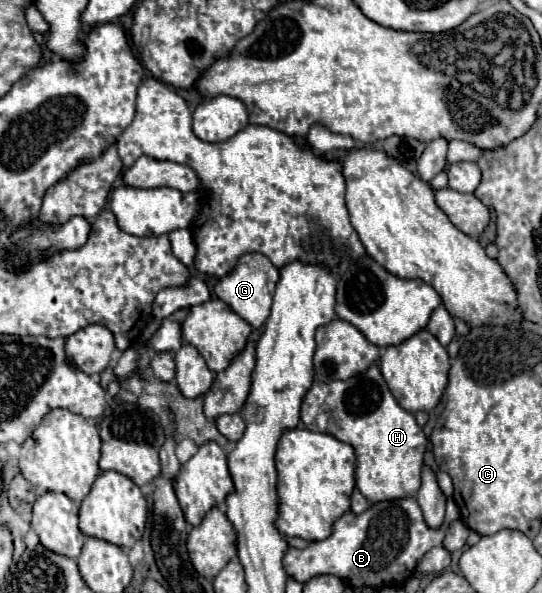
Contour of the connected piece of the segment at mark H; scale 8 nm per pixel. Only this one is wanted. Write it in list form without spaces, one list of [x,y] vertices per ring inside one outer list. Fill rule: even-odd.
[[[372,364],[366,372],[352,376],[350,380],[332,380],[332,382],[314,382],[302,400],[300,418],[306,428],[314,432],[330,434],[346,444],[350,444],[356,452],[356,486],[360,492],[372,502],[382,500],[396,500],[404,496],[414,496],[420,488],[420,474],[422,474],[422,460],[426,452],[426,436],[422,428],[416,424],[412,412],[406,412],[388,390],[386,380],[380,374],[380,368]]]

